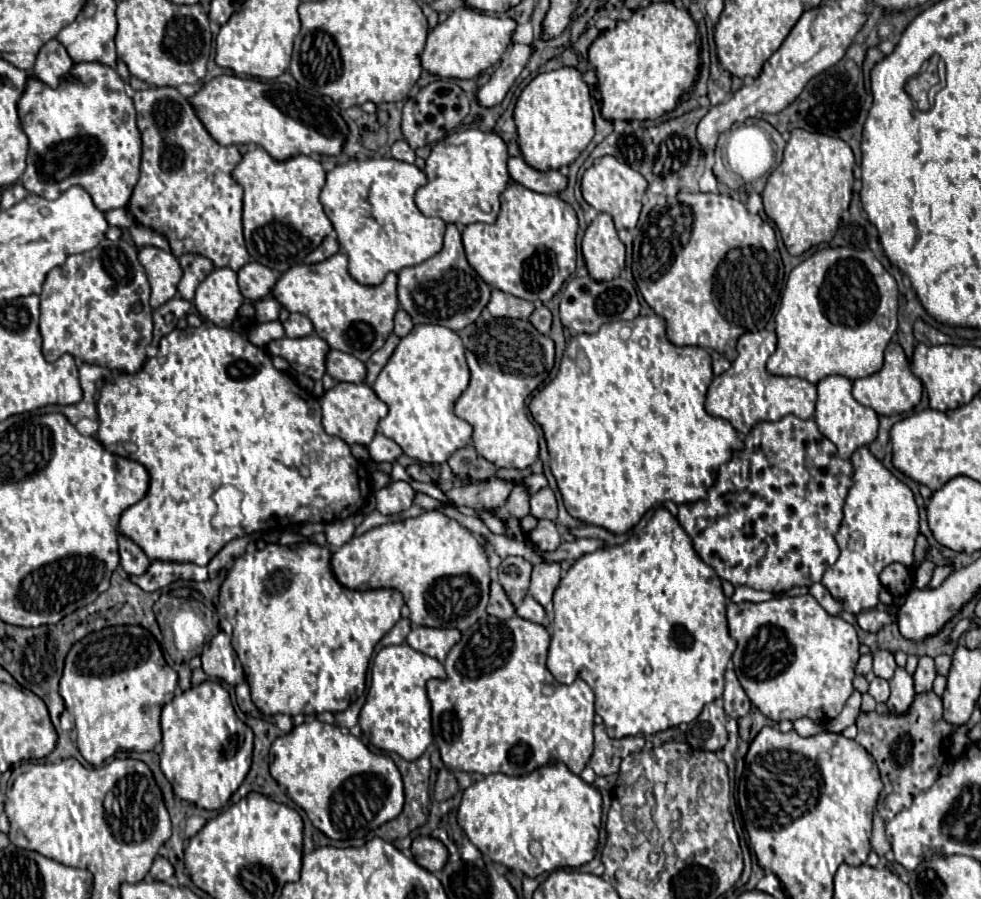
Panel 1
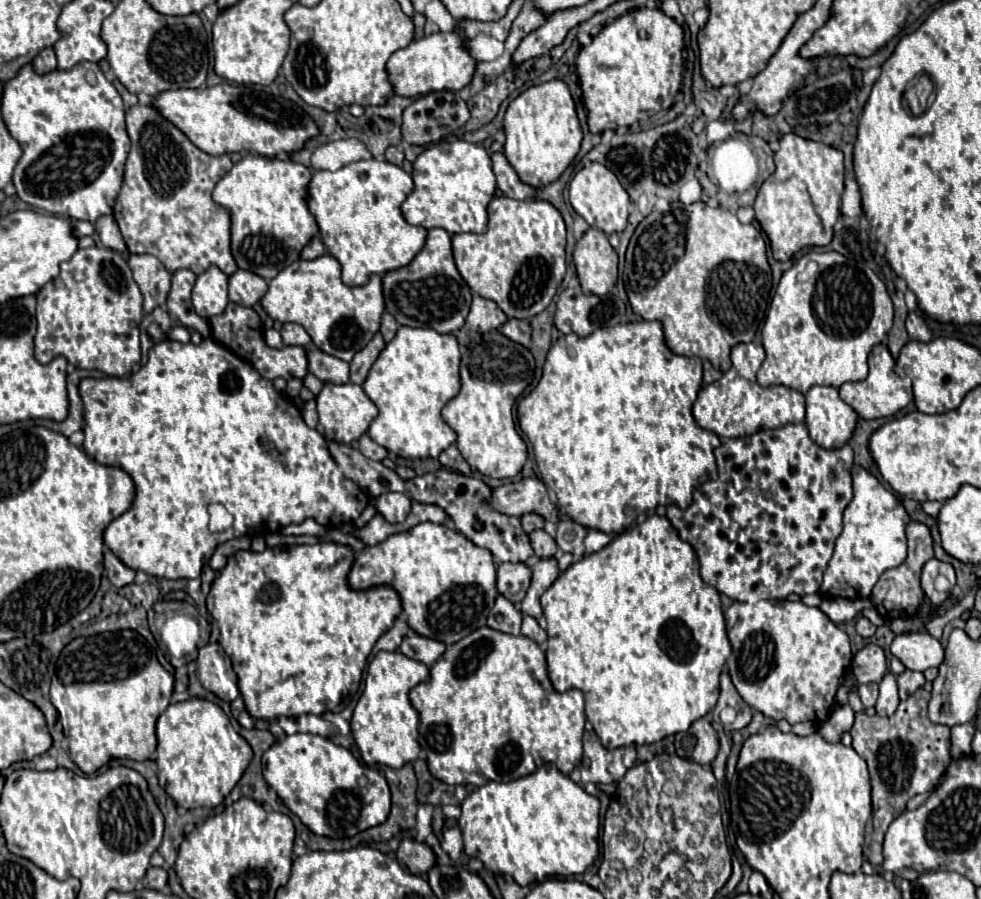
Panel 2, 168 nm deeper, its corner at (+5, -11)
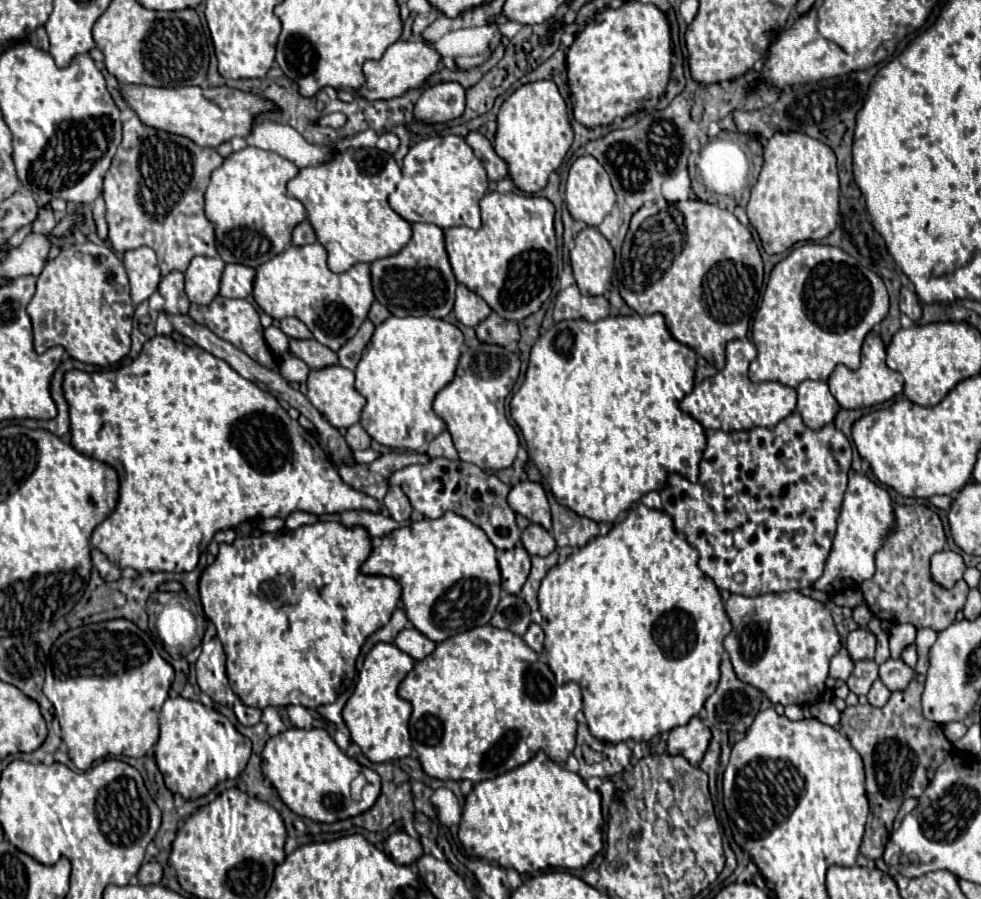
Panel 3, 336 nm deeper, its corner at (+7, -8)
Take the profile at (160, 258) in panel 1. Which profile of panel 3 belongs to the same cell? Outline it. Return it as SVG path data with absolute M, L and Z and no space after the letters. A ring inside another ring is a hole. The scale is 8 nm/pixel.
M150 247L126 251L124 267L130 279L130 287L132 287L130 295L132 295L134 305L140 305L142 301L150 299L152 293L158 291L162 275L156 263L156 255Z

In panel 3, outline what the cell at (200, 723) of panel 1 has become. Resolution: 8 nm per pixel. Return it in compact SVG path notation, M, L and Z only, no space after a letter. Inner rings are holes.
M184 697L164 701L160 711L160 739L155 745L154 758L172 793L180 793L186 801L208 795L218 783L236 779L244 771L250 753L250 739L238 733L222 713Z

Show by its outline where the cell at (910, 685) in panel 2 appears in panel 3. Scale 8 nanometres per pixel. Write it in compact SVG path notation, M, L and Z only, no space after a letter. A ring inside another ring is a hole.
M888 659L880 665L880 679L890 691L904 691L912 679L916 679L916 671L908 667L902 659Z

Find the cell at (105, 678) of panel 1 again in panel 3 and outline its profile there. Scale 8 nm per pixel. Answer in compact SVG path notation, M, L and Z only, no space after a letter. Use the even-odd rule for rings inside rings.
M112 619L112 621L104 621L104 623L94 623L94 625L84 625L84 627L78 627L78 629L70 629L66 633L62 633L52 649L50 649L50 663L45 665L45 671L50 671L50 677L46 677L44 681L44 695L48 697L55 710L55 717L58 719L61 727L61 738L63 743L66 743L68 756L74 761L74 765L82 771L90 769L94 761L98 759L104 759L104 757L120 757L120 755L126 755L126 757L144 757L146 751L158 741L158 713L160 713L160 707L162 703L168 699L168 691L172 685L174 679L174 669L170 663L166 663L160 653L156 651L152 639L142 631L138 629L132 621L126 621L126 619Z

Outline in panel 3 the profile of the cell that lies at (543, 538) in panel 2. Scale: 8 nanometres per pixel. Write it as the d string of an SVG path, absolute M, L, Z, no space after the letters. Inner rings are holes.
M536 523L528 525L522 531L522 545L530 555L542 555L542 557L550 555L556 549L554 537L544 527L538 527Z

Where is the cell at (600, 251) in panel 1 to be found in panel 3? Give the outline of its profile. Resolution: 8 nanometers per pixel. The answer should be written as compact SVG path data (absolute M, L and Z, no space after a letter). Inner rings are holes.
M586 227L578 233L570 251L570 263L582 295L602 295L610 287L614 249L610 249L600 231Z

